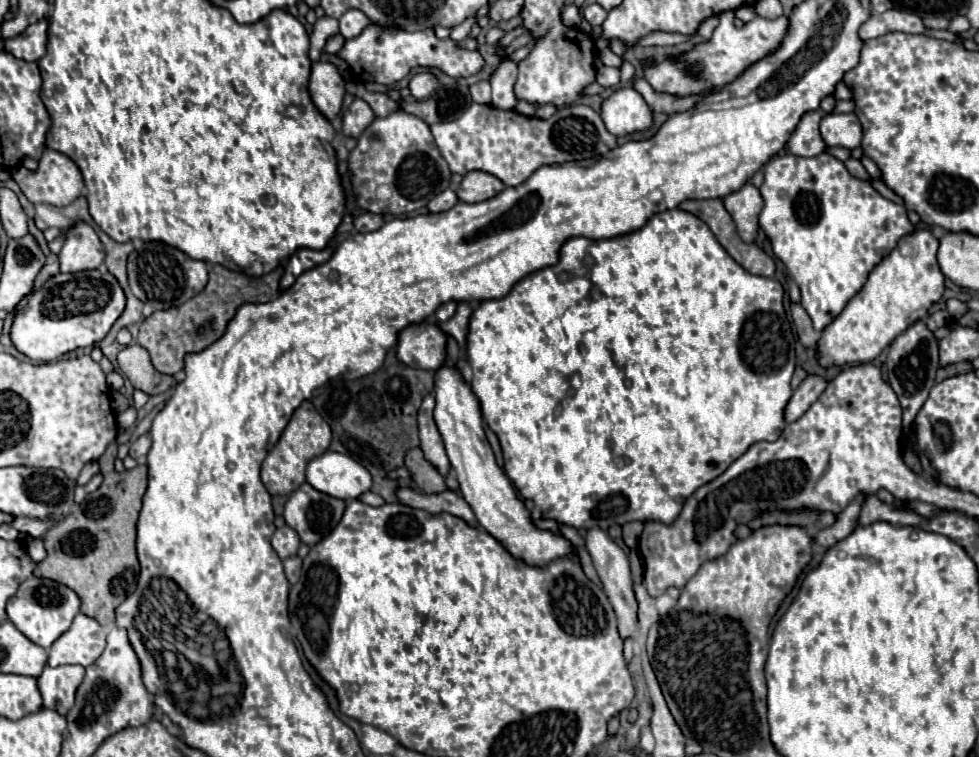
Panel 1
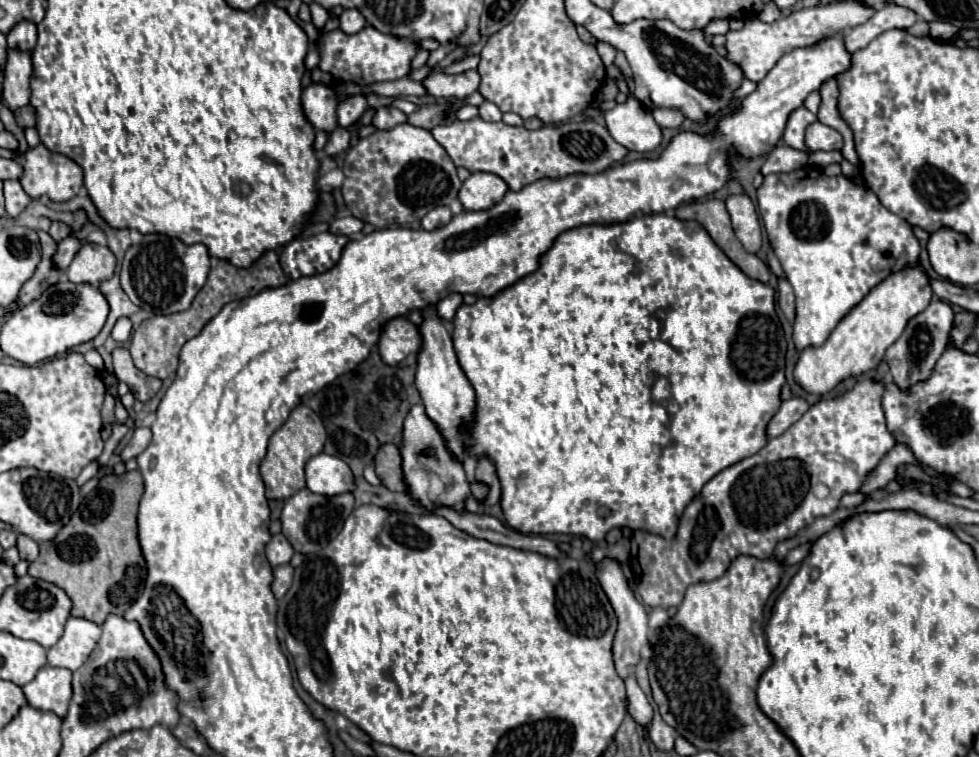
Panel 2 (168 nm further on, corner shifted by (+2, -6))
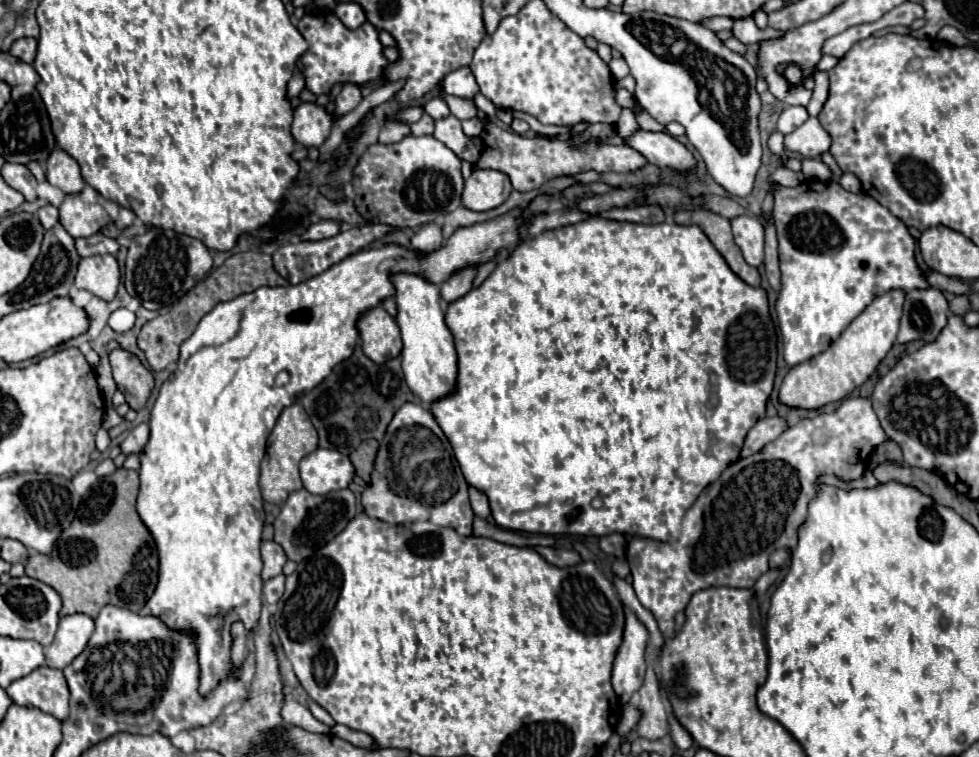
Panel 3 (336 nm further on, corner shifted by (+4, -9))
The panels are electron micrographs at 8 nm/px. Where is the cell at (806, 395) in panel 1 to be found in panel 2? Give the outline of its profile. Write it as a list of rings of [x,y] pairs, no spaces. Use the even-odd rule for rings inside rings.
[[[792,397],[788,401],[784,401],[778,409],[778,413],[772,417],[772,421],[768,423],[768,437],[778,437],[782,435],[790,425],[794,425],[806,411],[808,411],[808,401],[804,397]]]

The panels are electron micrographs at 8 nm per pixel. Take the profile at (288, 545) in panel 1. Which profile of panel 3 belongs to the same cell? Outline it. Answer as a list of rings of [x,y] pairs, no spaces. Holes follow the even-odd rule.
[[[262,542],[260,554],[262,554],[262,562],[264,562],[262,580],[268,580],[268,578],[274,578],[276,574],[280,574],[282,566],[288,560],[284,550],[282,550],[282,546],[276,544],[276,542]]]

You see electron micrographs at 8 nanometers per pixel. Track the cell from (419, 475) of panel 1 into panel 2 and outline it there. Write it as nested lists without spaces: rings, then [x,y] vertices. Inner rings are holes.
[[[384,445],[378,451],[378,457],[374,461],[376,465],[376,473],[382,479],[382,485],[388,487],[390,491],[406,491],[406,483],[404,483],[404,473],[402,473],[402,455],[400,455],[400,447],[396,445]]]

